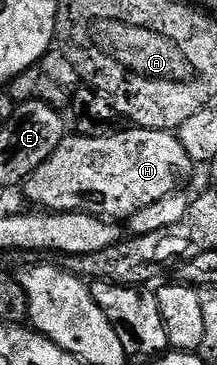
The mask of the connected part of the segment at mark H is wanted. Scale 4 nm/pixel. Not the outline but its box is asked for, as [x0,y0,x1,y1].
[23,126,195,221]

